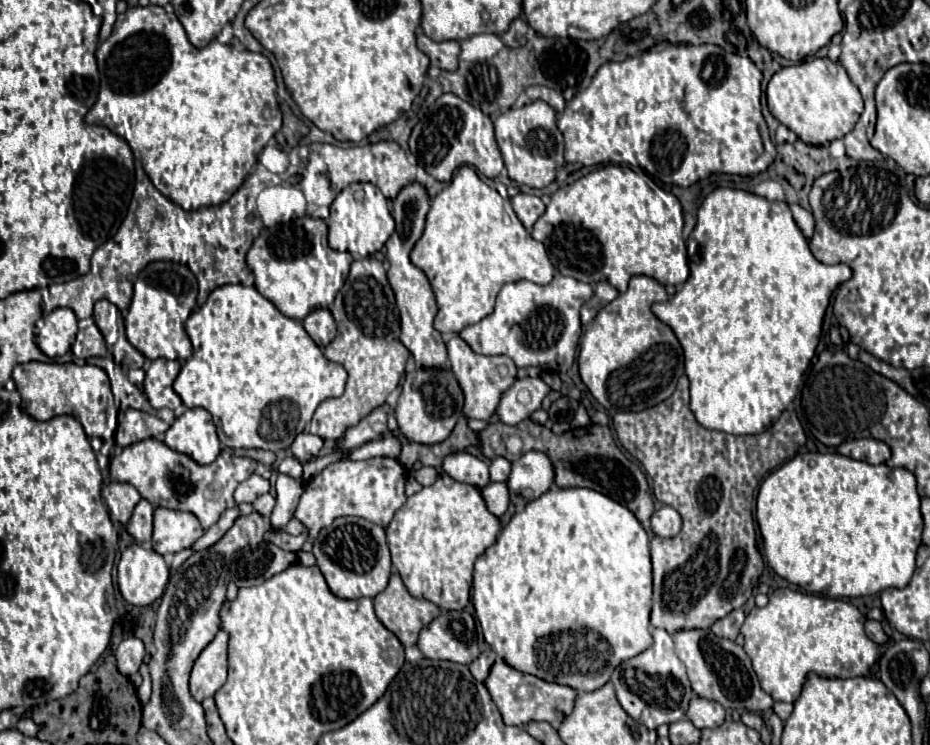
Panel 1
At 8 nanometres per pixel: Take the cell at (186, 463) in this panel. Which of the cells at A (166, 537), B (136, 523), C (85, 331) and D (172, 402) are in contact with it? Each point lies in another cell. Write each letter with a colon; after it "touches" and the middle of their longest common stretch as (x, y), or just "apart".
A: touches (184, 511)
B: touches (148, 501)
C: apart
D: apart

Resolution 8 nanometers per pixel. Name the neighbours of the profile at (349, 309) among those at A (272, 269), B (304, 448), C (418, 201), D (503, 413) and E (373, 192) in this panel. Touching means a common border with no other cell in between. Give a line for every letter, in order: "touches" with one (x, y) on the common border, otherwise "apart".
A: touches (343, 283)
B: touches (317, 435)
C: touches (397, 310)
D: apart
E: touches (366, 257)

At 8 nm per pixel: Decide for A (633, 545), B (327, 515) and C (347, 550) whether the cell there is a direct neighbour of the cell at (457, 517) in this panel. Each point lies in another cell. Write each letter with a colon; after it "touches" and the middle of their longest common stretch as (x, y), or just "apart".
A: touches (475, 561)
B: touches (397, 511)
C: touches (388, 549)

